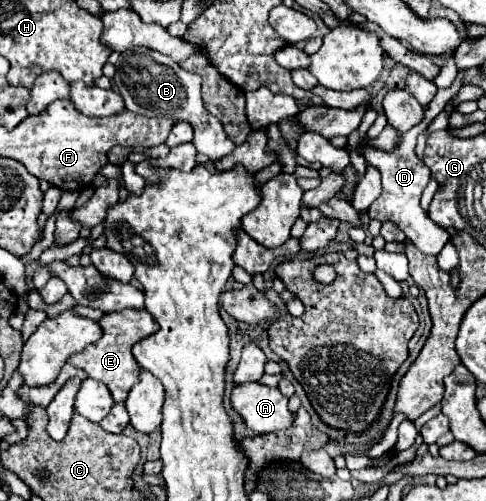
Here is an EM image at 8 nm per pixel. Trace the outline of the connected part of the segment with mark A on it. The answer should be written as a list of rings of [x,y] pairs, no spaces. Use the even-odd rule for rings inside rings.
[[[261,382],[235,386],[231,404],[245,426],[257,434],[285,430],[293,422],[293,414],[287,410],[287,398],[277,388],[269,388]]]

